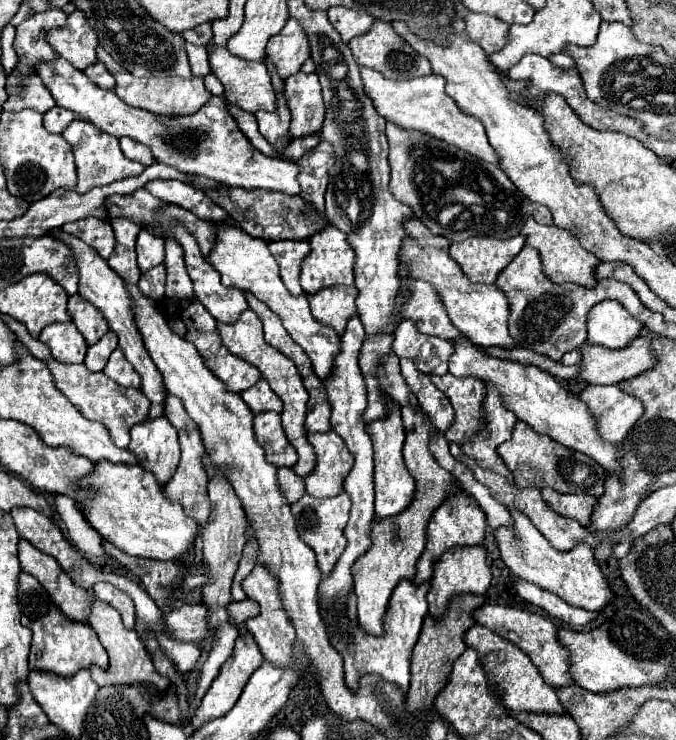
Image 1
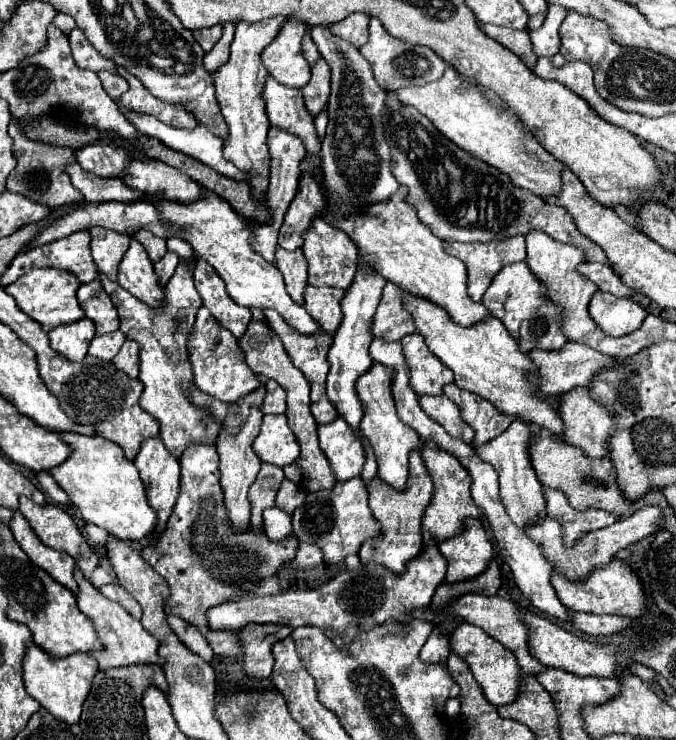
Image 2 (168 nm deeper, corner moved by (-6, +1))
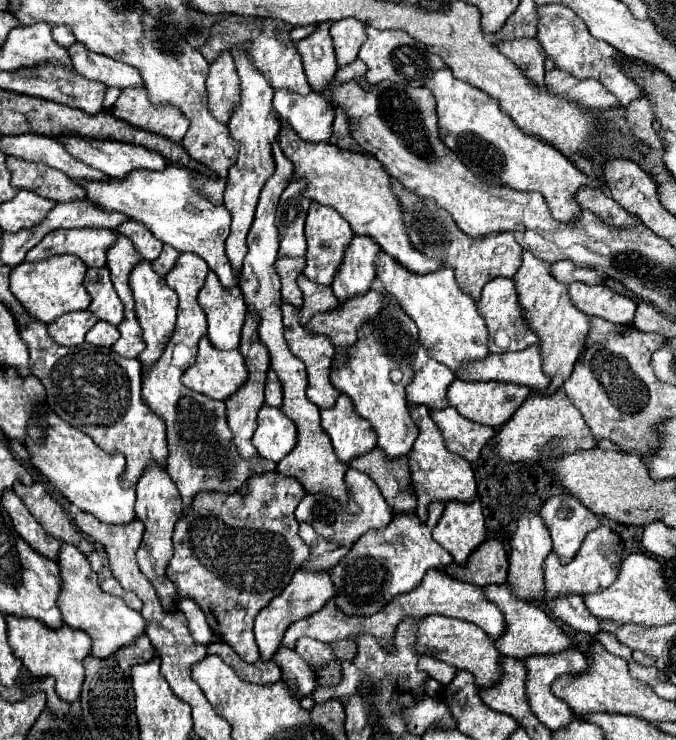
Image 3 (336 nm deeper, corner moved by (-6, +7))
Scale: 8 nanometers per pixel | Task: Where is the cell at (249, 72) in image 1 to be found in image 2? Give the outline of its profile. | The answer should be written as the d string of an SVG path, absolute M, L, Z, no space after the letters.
M272 76L266 78L262 98L266 102L266 114L270 124L282 130L290 130L292 134L300 136L306 144L308 154L320 152L320 140L316 138L314 118L304 108L304 98L298 88L282 86Z

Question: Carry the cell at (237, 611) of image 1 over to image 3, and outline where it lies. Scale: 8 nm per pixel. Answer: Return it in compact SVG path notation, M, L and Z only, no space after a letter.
M430 504L430 516L426 524L416 514L394 516L394 520L374 532L366 532L350 552L332 568L332 582L336 586L336 606L346 614L374 614L382 610L394 596L414 590L430 568L444 568L452 562L452 556L432 538L432 528L440 520L444 504Z

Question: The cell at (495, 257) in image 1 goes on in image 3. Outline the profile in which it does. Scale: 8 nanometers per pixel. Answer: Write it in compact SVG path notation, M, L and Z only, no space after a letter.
M394 180L394 196L398 196L398 202L402 204L402 222L406 224L406 232L410 236L410 242L420 252L426 252L426 256L442 256L448 266L456 272L458 286L474 300L480 300L480 292L486 282L504 276L512 278L522 262L522 248L518 248L518 242L510 232L486 236L484 240L474 240L460 232L460 228L454 224L448 212L438 208L434 200L422 200L420 196L414 196L414 192L406 192L398 180Z

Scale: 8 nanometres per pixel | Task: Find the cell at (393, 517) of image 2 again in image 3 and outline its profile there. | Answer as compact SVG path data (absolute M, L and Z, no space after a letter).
M376 446L370 452L356 456L350 466L368 474L378 484L386 502L394 508L394 514L416 510L416 494L412 490L406 456L400 456L398 460L386 460Z

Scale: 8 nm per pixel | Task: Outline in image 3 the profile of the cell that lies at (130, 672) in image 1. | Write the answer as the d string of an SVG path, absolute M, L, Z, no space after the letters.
M62 544L56 560L62 576L62 592L58 596L58 606L62 612L62 618L68 626L84 630L92 638L92 654L96 658L108 658L118 648L130 644L138 636L146 632L146 622L140 616L140 612L126 608L126 604L112 596L104 594L98 586L96 572L90 568L86 556L72 544Z

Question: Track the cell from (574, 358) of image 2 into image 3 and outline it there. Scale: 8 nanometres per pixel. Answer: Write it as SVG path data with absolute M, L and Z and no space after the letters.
M538 344L520 352L490 354L470 368L470 372L454 372L466 382L514 382L532 390L542 390L550 384L550 378L542 372L542 358Z

